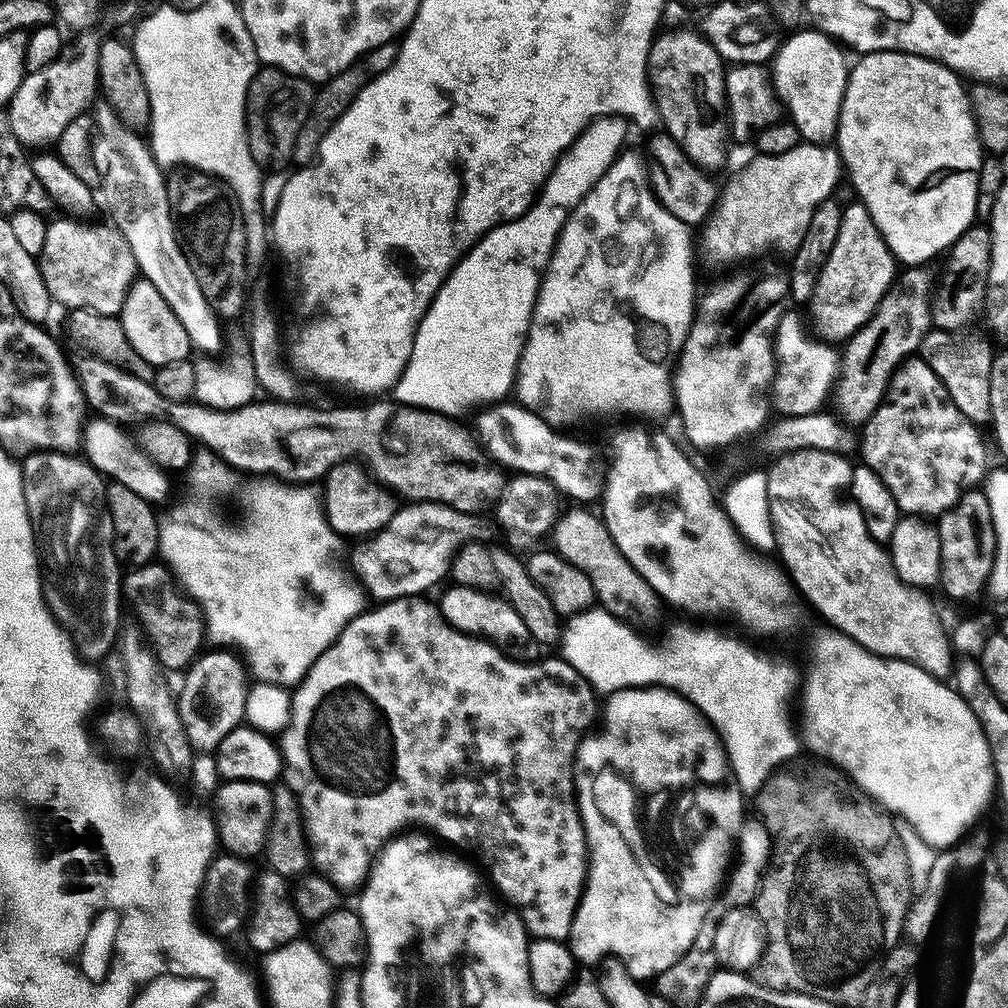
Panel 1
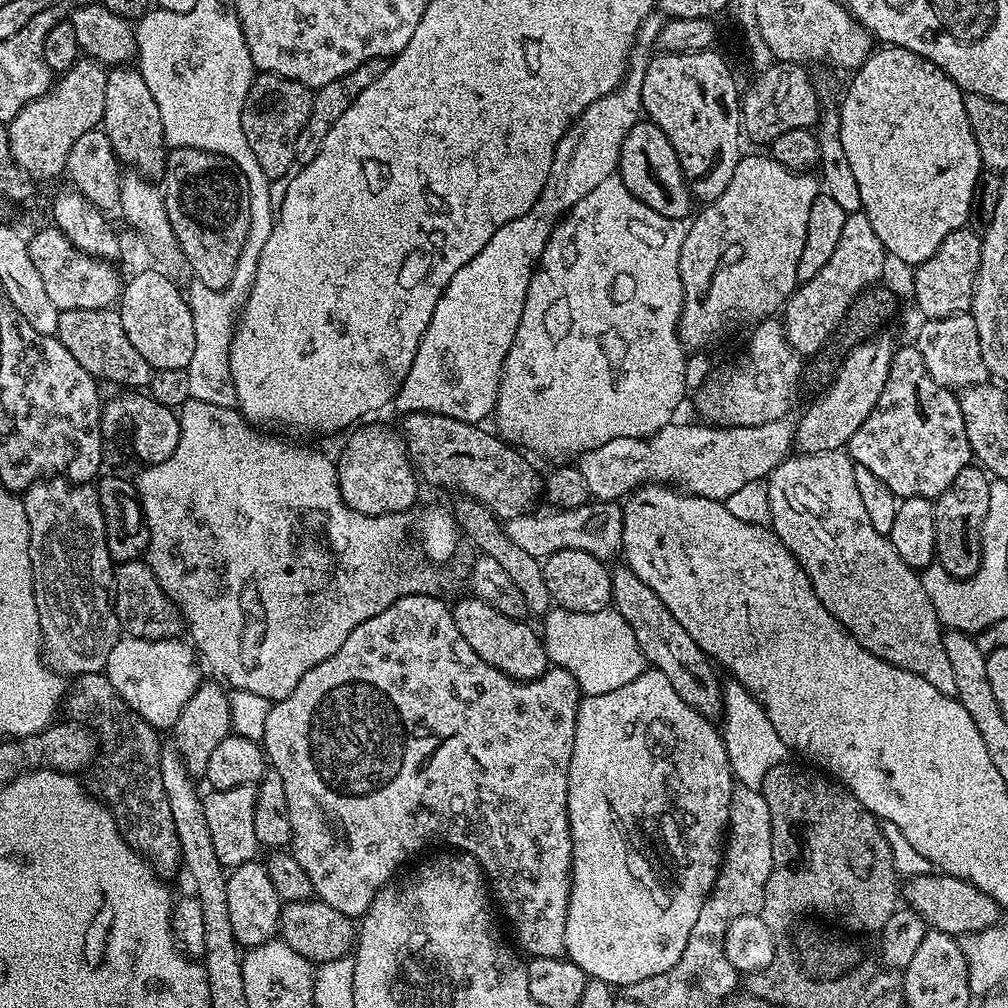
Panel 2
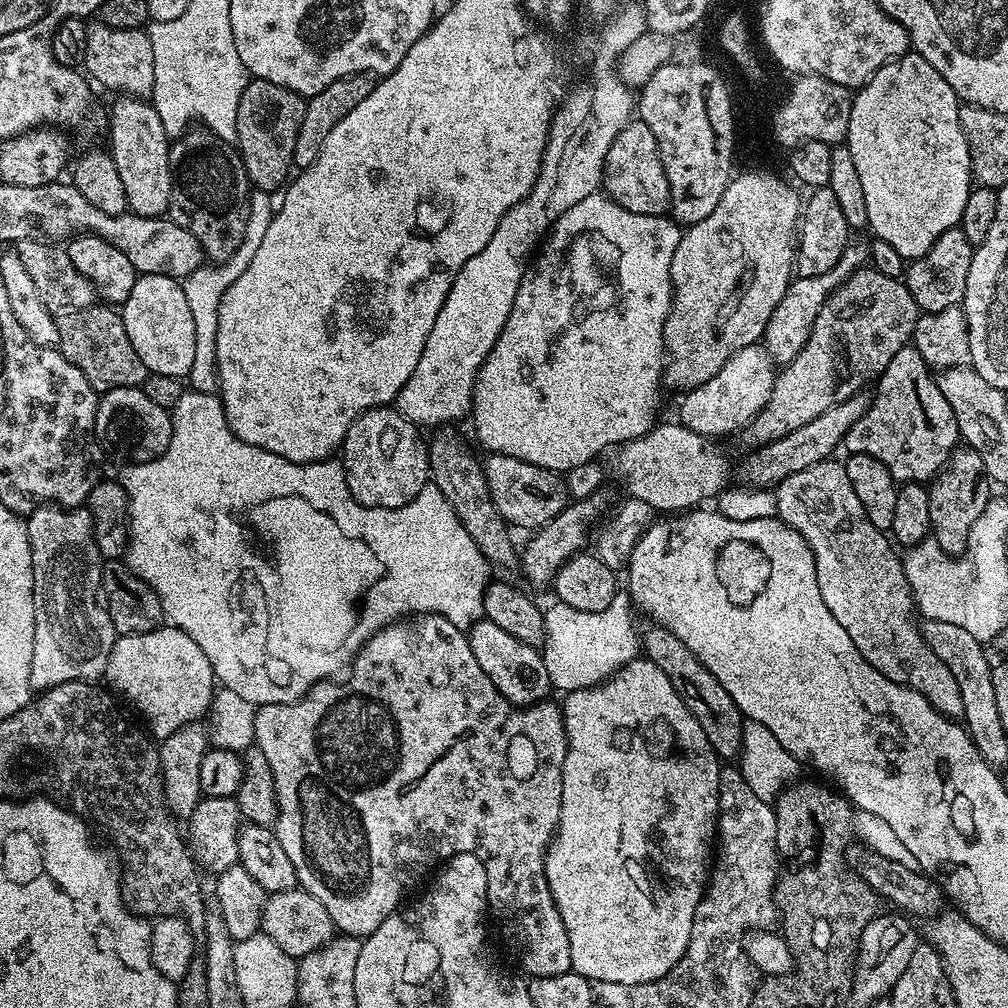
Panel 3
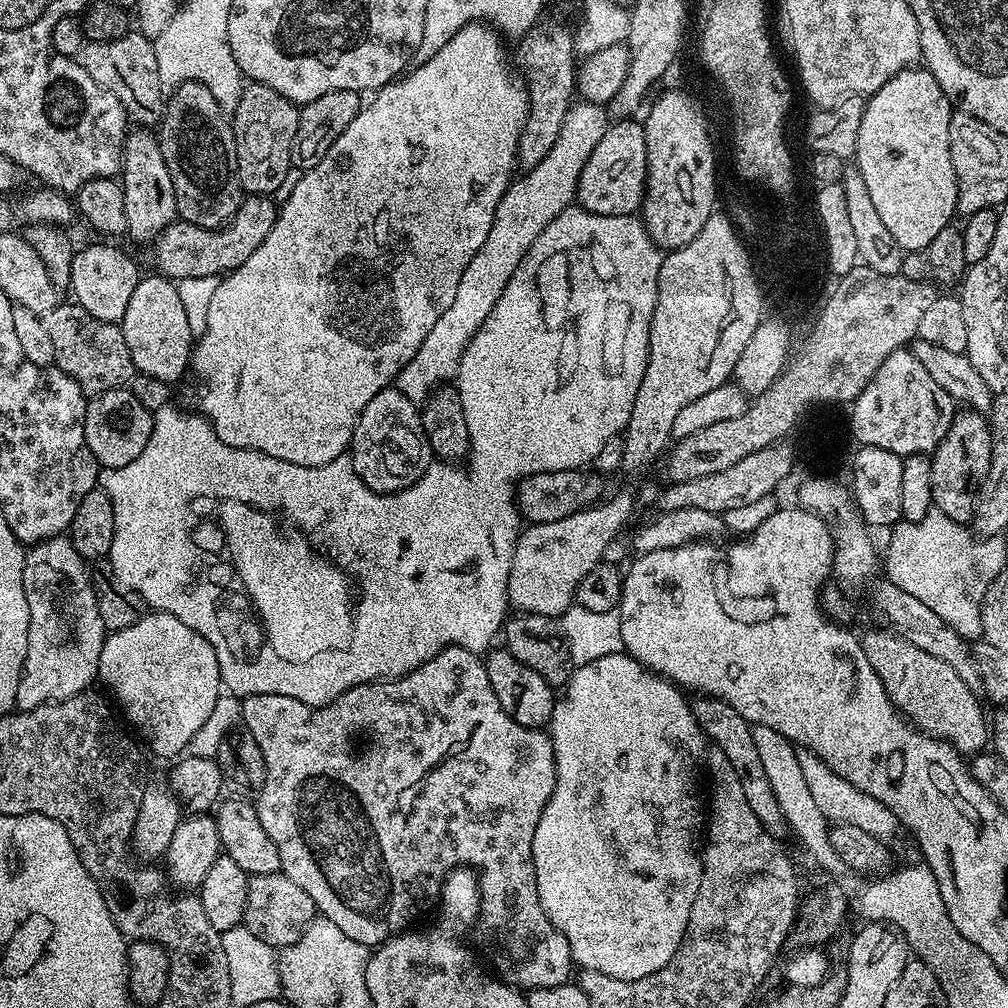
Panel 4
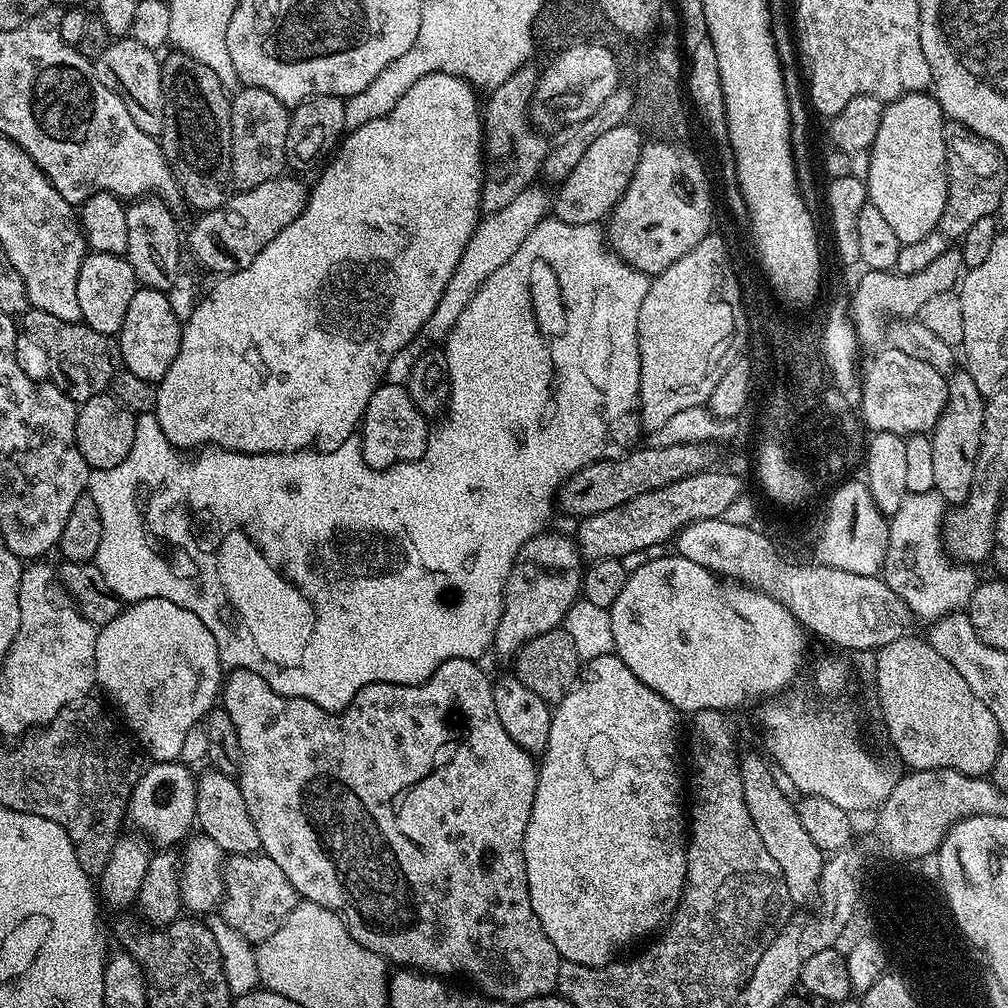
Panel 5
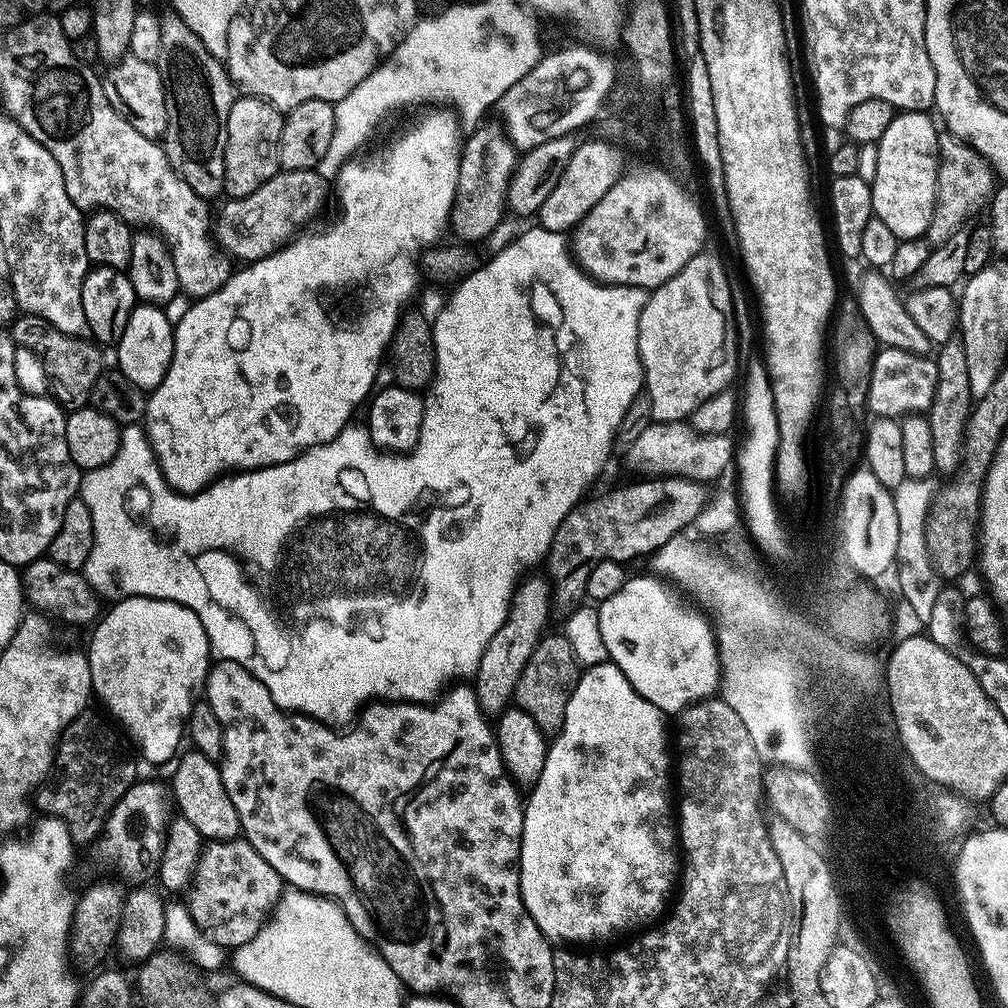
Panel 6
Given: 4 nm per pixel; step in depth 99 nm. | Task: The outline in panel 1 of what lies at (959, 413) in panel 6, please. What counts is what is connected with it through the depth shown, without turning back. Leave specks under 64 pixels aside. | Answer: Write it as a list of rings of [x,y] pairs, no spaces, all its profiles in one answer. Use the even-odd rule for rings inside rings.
[[[965,490],[958,502],[938,517],[940,539],[940,579],[945,592],[956,598],[972,596],[987,585],[996,557],[994,522],[990,518],[990,502],[984,490]]]

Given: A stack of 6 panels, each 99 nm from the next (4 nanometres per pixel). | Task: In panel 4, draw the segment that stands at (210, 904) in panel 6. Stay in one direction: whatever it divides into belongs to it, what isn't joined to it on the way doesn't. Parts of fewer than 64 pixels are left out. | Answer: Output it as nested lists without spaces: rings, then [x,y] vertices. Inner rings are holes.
[[[281,871],[248,876],[247,885],[243,927],[248,928],[250,934],[258,934],[258,938],[274,950],[283,950],[295,944],[304,929],[317,919],[316,903],[310,894],[306,894],[298,882],[290,882],[290,878]]]

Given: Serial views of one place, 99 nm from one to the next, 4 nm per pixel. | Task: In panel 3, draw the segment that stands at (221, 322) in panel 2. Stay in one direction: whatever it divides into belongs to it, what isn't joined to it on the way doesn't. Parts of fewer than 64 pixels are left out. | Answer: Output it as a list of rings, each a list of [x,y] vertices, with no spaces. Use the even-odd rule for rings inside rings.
[[[240,243],[228,260],[215,264],[203,264],[198,270],[183,277],[183,294],[186,297],[186,302],[189,303],[194,323],[194,361],[186,377],[187,383],[193,391],[200,393],[215,393],[217,391],[217,310],[220,308],[220,302],[226,290],[246,272],[255,254],[258,254],[258,248],[248,248],[248,244]]]

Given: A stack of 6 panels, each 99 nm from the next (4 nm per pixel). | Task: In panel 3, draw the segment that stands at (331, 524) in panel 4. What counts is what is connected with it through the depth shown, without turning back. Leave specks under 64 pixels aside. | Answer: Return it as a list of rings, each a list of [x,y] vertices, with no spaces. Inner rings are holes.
[[[600,190],[590,194],[590,198],[582,198],[578,206],[570,206],[566,214],[557,218],[535,257],[534,266],[525,271],[518,286],[518,294],[514,294],[514,306],[510,310],[510,318],[506,318],[502,334],[498,334],[486,362],[476,375],[470,421],[472,420],[473,426],[476,427],[476,436],[480,439],[482,447],[489,448],[487,451],[492,454],[522,458],[522,462],[567,474],[576,466],[595,461],[600,456],[599,452],[606,451],[608,447],[611,449],[613,446],[627,444],[630,440],[645,436],[654,427],[654,421],[657,419],[656,399],[660,396],[660,388],[662,389],[666,363],[664,320],[672,309],[670,262],[674,258],[674,250],[678,250],[681,235],[681,225],[667,215],[634,214]],[[185,390],[182,398],[170,410],[172,417],[172,437],[170,446],[161,456],[153,460],[133,463],[122,475],[122,483],[128,495],[128,551],[126,563],[128,569],[140,580],[144,580],[151,588],[164,588],[162,610],[167,623],[173,628],[181,628],[198,646],[202,646],[202,654],[210,658],[212,675],[223,687],[234,690],[241,698],[255,706],[262,704],[292,704],[303,698],[313,686],[337,675],[340,667],[347,665],[359,652],[364,641],[369,640],[375,632],[385,628],[387,624],[411,617],[413,614],[435,614],[444,616],[450,622],[465,630],[472,627],[484,616],[484,592],[488,589],[490,561],[482,550],[466,534],[462,522],[458,522],[458,514],[446,502],[442,490],[435,486],[425,486],[406,506],[397,508],[367,508],[350,494],[348,484],[344,481],[344,466],[339,459],[318,460],[314,464],[295,464],[278,454],[270,454],[266,449],[250,446],[242,442],[230,430],[228,419],[224,413],[224,403],[219,395]],[[248,568],[256,575],[256,588],[264,595],[260,608],[252,612],[252,616],[260,624],[252,624],[248,628]],[[248,632],[252,636],[260,636],[260,640],[252,640],[248,644]],[[248,648],[252,652],[264,652],[264,660],[272,668],[248,668]]]

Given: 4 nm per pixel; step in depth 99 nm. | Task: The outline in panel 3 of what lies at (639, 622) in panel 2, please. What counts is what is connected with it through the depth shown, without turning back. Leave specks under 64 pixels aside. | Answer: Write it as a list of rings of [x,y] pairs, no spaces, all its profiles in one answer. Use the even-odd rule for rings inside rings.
[[[658,623],[648,627],[652,628],[646,629],[645,632],[643,629],[642,632],[643,655],[653,660],[662,670],[662,674],[670,678],[670,686],[674,686],[678,698],[686,702],[686,710],[690,710],[690,714],[698,718],[698,726],[702,726],[706,738],[710,738],[710,746],[717,756],[739,757],[746,720],[740,715],[734,698],[726,694],[722,682],[718,682],[718,678],[714,678],[714,674],[710,674],[710,670],[706,670],[706,666],[702,666],[702,662],[698,662],[698,658],[694,658],[694,654],[690,654],[690,650],[686,650],[686,646],[682,646],[682,642],[674,638],[674,634],[670,634],[670,630]]]

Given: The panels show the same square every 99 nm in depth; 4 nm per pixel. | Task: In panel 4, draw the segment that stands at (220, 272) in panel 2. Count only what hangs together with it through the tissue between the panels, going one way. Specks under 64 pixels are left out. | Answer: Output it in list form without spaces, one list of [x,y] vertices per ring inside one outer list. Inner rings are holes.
[[[184,80],[171,89],[164,106],[164,118],[158,125],[158,139],[162,158],[170,170],[176,195],[176,211],[179,219],[203,228],[219,229],[232,219],[240,209],[242,189],[236,177],[236,151],[234,134],[229,117],[218,106],[214,94],[202,82]]]

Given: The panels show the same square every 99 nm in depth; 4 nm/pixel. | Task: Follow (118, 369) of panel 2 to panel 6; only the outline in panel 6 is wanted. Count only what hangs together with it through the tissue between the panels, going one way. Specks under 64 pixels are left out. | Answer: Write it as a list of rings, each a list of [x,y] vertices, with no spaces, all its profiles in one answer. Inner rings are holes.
[[[31,317],[32,328],[27,324],[27,319],[15,321],[15,335],[21,336],[21,341],[26,342],[27,347],[36,353],[36,357],[42,362],[46,374],[50,377],[50,392],[57,404],[65,413],[73,412],[85,407],[89,403],[88,398],[92,394],[92,387],[97,387],[102,373],[105,371],[104,356],[99,347],[91,339],[78,336],[67,336],[56,328],[50,327],[42,318]]]

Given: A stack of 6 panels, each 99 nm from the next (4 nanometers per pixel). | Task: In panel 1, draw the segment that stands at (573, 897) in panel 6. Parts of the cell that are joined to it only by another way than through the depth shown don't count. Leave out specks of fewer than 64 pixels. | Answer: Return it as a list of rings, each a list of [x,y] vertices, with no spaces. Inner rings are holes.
[[[659,686],[624,688],[621,692],[611,693],[605,700],[608,701],[605,704],[603,701],[602,704],[604,717],[600,720],[600,729],[596,733],[593,731],[585,735],[580,741],[580,748],[576,751],[576,805],[580,807],[584,840],[588,843],[588,871],[584,890],[580,893],[580,905],[574,914],[570,947],[573,956],[581,965],[596,964],[603,956],[612,956],[608,958],[615,958],[623,964],[624,969],[635,980],[648,982],[659,976],[662,970],[670,970],[674,962],[684,957],[693,941],[696,940],[703,920],[713,909],[712,899],[717,899],[725,883],[726,873],[729,871],[730,861],[734,856],[734,845],[737,843],[737,836],[740,835],[741,825],[746,818],[745,793],[732,774],[728,756],[724,753],[724,745],[716,735],[715,728],[701,715],[696,705],[684,699],[679,692]]]

